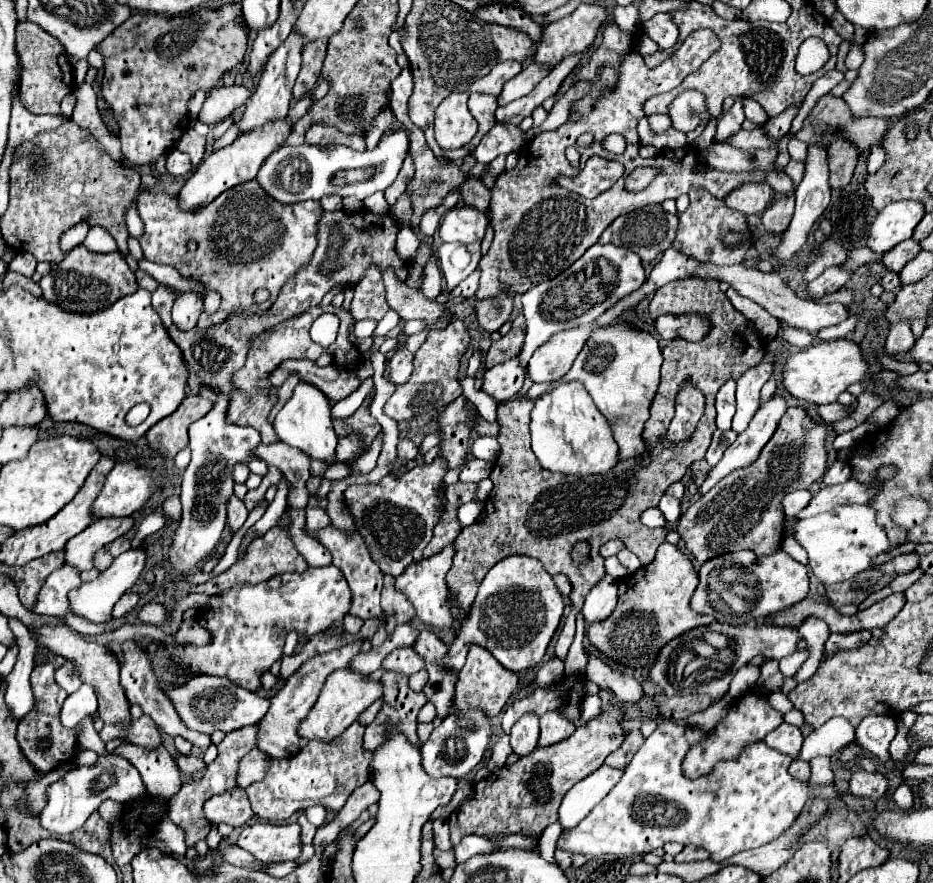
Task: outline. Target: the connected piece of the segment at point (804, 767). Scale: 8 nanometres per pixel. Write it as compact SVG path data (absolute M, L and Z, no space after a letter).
M794 760L790 764L790 774L798 780L808 780L810 778L810 762L804 760Z

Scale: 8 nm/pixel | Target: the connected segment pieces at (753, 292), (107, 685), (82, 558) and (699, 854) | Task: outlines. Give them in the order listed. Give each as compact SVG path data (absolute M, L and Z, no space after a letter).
M706 264L702 270L696 272L698 278L716 278L716 280L726 280L732 288L736 288L738 294L756 300L756 304L760 304L762 308L766 308L772 316L776 316L778 320L786 322L788 326L794 328L802 328L808 330L810 334L816 334L818 330L832 326L832 324L840 324L844 322L852 312L850 308L842 306L842 304L814 304L810 300L802 300L796 296L796 292L792 292L784 280L776 274L776 272L760 272L754 268L746 268L744 264L734 264L734 266L714 266L714 264Z
M36 628L38 636L40 636L40 644L44 644L50 652L70 658L76 662L82 682L92 684L96 688L98 694L98 716L104 720L104 724L130 724L132 716L130 716L130 702L124 696L124 690L120 686L120 664L116 658L110 656L108 646L104 644L96 644L96 642L84 642L72 628Z
M98 518L78 536L66 542L66 564L76 566L78 570L92 570L94 556L98 550L114 542L116 538L124 536L128 530L134 528L134 518Z
M684 846L684 850L674 856L676 862L694 862L694 860L706 860L706 858L708 858L708 852L696 846Z

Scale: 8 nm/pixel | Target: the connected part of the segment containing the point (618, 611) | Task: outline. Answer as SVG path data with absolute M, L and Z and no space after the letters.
M664 542L650 566L642 566L634 574L618 580L618 606L606 620L590 624L586 634L588 642L620 666L650 670L658 658L658 650L662 650L666 642L692 628L714 622L714 616L702 616L690 608L690 598L696 586L698 574L692 560L680 552L678 546Z

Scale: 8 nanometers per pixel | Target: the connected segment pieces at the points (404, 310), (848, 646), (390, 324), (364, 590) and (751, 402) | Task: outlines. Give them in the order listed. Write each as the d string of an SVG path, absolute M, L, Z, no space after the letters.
M384 270L384 286L386 286L386 300L390 308L394 308L400 318L404 320L414 320L414 318L424 318L428 326L432 326L442 314L444 306L430 302L420 290L408 288L402 280L396 278L394 270Z
M866 630L852 632L852 634L830 634L830 638L824 644L822 660L830 658L830 654L836 654L836 650L856 650L856 648L868 644L870 638L872 638L872 634Z
M388 310L388 314L378 322L378 326L376 326L374 334L376 334L376 336L384 336L384 334L388 334L392 328L396 328L396 326L398 326L398 322L400 322L398 314L396 314L394 310Z
M334 526L322 530L318 534L318 540L332 552L332 564L340 568L340 572L344 574L350 592L352 592L352 606L349 613L366 620L368 618L376 618L382 616L382 608L380 608L380 590L382 590L382 570L378 568L378 564L370 558L368 548L364 538L354 532L352 536L348 536L346 532L336 530Z
M768 354L762 358L762 362L748 370L736 384L736 414L732 420L732 430L734 432L742 432L750 418L754 416L754 412L758 410L760 404L760 388L764 386L764 382L772 376L772 366L768 364Z

